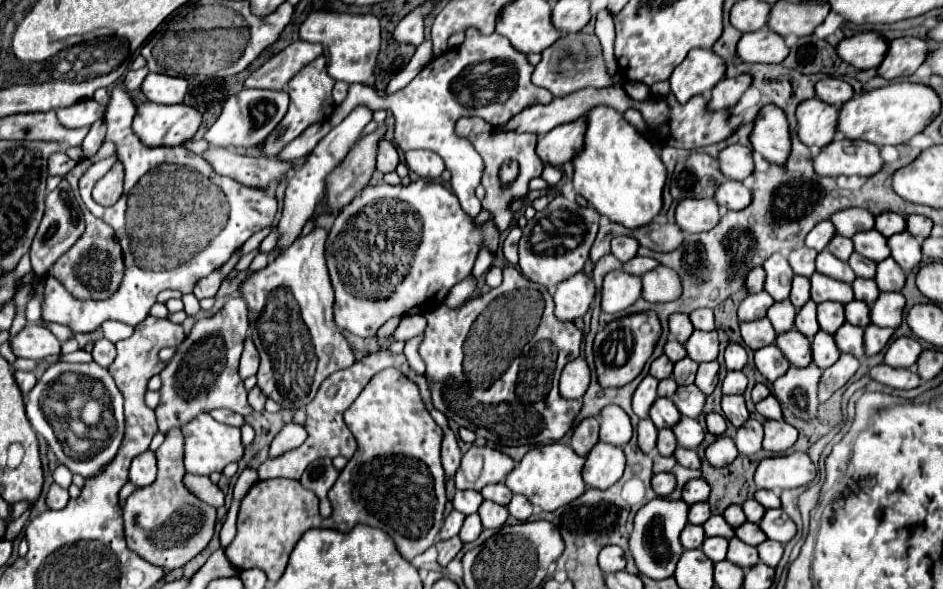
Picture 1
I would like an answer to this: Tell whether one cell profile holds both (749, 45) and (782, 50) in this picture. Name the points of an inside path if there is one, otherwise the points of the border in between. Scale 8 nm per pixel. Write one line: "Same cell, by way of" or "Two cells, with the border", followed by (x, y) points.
Same cell, by way of (754, 50)

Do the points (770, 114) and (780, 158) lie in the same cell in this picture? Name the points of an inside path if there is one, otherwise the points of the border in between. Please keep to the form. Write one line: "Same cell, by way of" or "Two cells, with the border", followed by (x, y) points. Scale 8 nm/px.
Same cell, by way of (766, 149)

